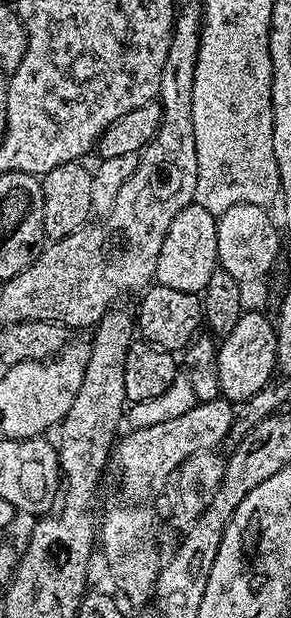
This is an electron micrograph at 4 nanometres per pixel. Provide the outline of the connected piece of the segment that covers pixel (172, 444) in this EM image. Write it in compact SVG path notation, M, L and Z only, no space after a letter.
M224 399L202 401L191 411L175 419L142 424L142 429L133 429L114 444L111 465L121 476L121 489L133 503L149 503L152 497L160 498L165 484L173 472L191 455L213 451L217 444L228 438L233 426L234 406Z

